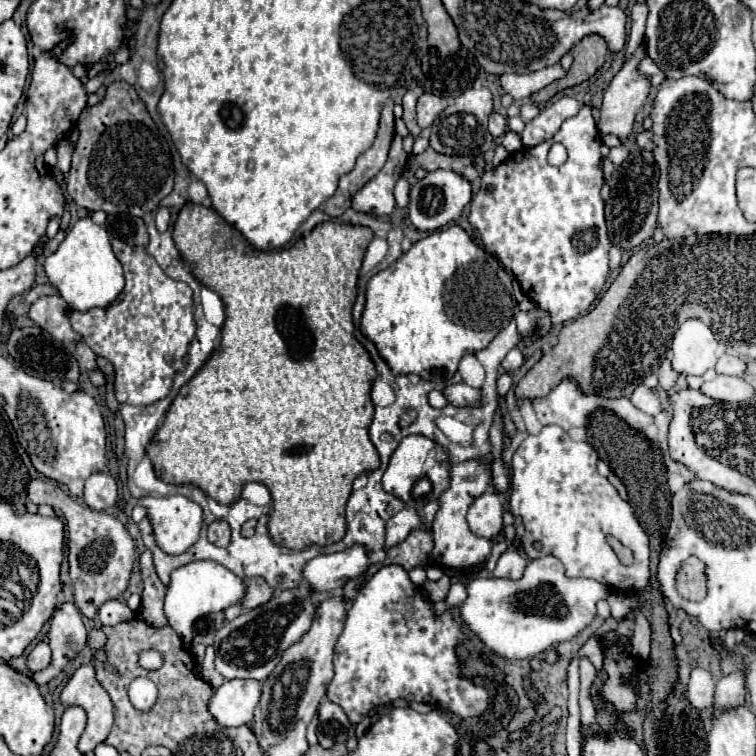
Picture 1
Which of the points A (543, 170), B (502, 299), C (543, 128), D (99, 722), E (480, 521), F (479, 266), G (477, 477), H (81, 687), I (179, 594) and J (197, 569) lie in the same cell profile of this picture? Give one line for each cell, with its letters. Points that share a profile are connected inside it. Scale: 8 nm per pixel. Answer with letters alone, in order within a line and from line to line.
A
B F
C
D H
E
G
I J

